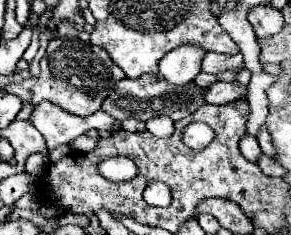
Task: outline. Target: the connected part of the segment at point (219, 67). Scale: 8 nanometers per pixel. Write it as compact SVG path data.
M205 52L203 56L203 72L207 74L219 74L219 72L227 72L227 70L243 70L243 56L235 54L235 56L225 56L225 54L215 54L215 52Z

